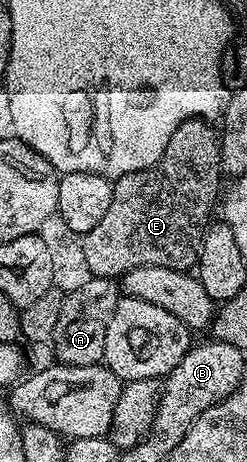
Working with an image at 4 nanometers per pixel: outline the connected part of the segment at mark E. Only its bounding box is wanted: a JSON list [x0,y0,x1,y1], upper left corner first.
[83,117,223,279]

